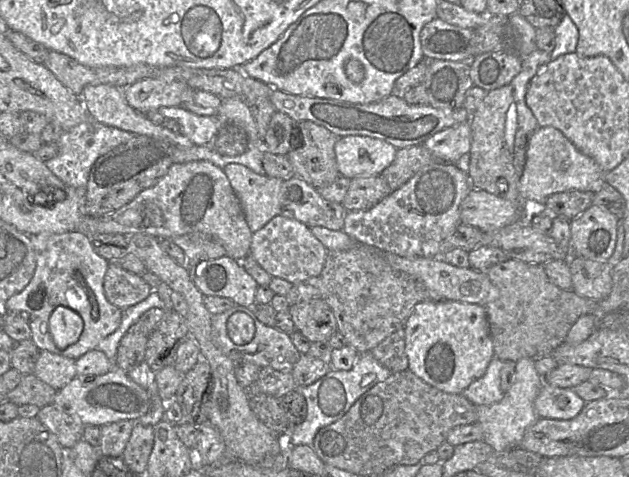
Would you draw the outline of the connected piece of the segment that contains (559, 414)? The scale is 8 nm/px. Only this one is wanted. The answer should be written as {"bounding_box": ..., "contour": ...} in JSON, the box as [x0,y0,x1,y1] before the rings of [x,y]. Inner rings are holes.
{"bounding_box":[534,381,585,420],"contour":[[[543,381],[534,408],[539,418],[569,420],[576,417],[585,404],[572,389],[555,387]]]}

